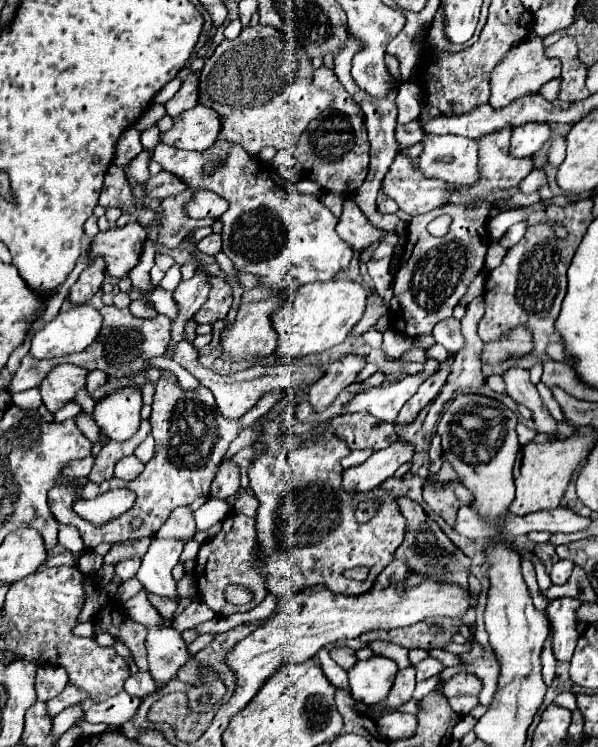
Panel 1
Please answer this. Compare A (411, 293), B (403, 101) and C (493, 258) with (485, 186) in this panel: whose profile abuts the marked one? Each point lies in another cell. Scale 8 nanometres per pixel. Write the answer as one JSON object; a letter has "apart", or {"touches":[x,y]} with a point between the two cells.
{"A":{"touches":[476,199]},"B":"apart","C":"apart"}

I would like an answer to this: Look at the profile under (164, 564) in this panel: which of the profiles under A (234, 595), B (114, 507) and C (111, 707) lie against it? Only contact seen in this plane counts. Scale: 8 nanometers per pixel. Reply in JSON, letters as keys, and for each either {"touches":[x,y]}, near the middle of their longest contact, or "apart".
{"A":"apart","B":"apart","C":"apart"}

